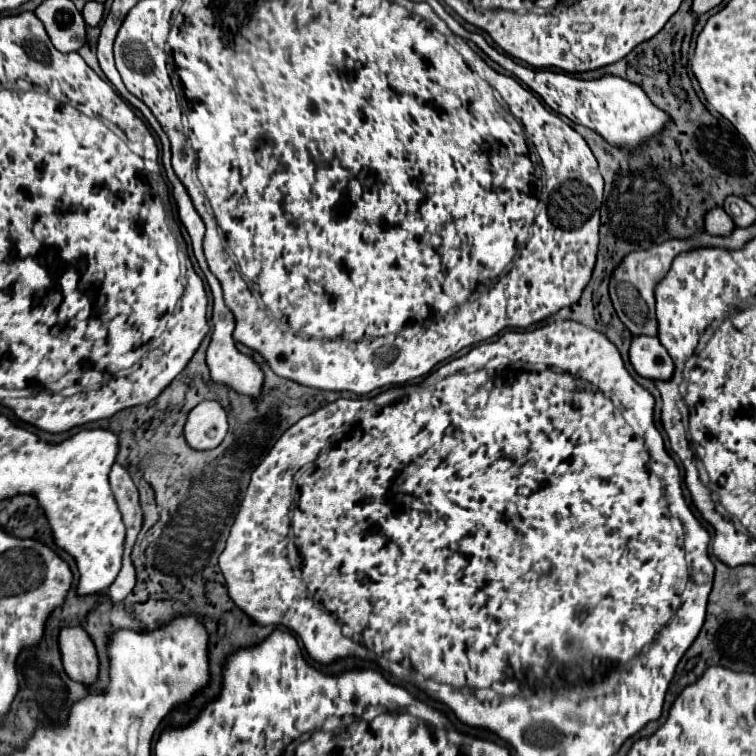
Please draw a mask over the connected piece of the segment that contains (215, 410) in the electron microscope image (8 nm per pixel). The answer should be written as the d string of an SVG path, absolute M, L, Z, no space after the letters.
M203 402L189 412L185 440L193 450L213 450L227 434L227 416L217 402Z

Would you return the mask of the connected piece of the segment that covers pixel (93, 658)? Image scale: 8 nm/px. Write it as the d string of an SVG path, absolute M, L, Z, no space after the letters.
M81 626L63 628L59 648L67 676L81 684L95 684L99 678L99 656L95 644Z

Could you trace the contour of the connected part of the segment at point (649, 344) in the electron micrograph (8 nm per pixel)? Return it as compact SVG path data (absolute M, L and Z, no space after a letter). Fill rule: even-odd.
M651 336L633 338L629 358L635 372L647 380L667 382L673 378L675 364L669 352L663 348L663 344L657 338L651 338Z

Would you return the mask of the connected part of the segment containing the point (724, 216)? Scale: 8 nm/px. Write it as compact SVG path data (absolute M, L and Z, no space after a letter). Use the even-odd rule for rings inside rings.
M713 208L713 212L707 214L705 230L711 236L729 236L735 230L735 224L733 224L731 216L723 208Z

